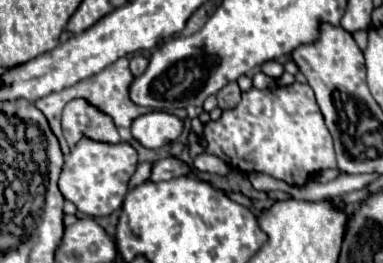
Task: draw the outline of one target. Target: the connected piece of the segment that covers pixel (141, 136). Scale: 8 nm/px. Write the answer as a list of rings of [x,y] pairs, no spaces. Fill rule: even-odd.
[[[148,112],[132,122],[132,136],[146,148],[160,148],[182,134],[184,122],[168,112]]]

